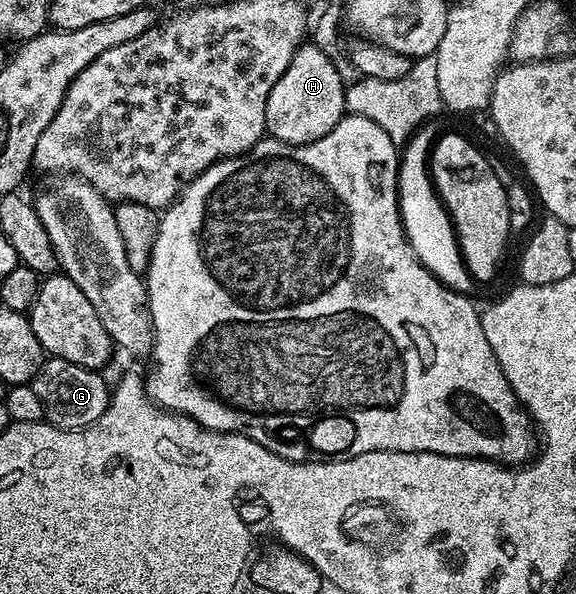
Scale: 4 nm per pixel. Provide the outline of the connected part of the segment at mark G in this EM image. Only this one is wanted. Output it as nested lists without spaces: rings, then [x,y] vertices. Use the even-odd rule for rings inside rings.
[[[55,357],[45,358],[40,366],[40,371],[32,379],[31,386],[34,393],[38,393],[38,401],[44,410],[44,419],[51,423],[53,427],[61,427],[64,431],[78,431],[81,427],[91,427],[98,417],[102,417],[108,408],[110,398],[110,383],[103,379],[100,371],[91,371],[85,367],[74,365],[65,359]]]

